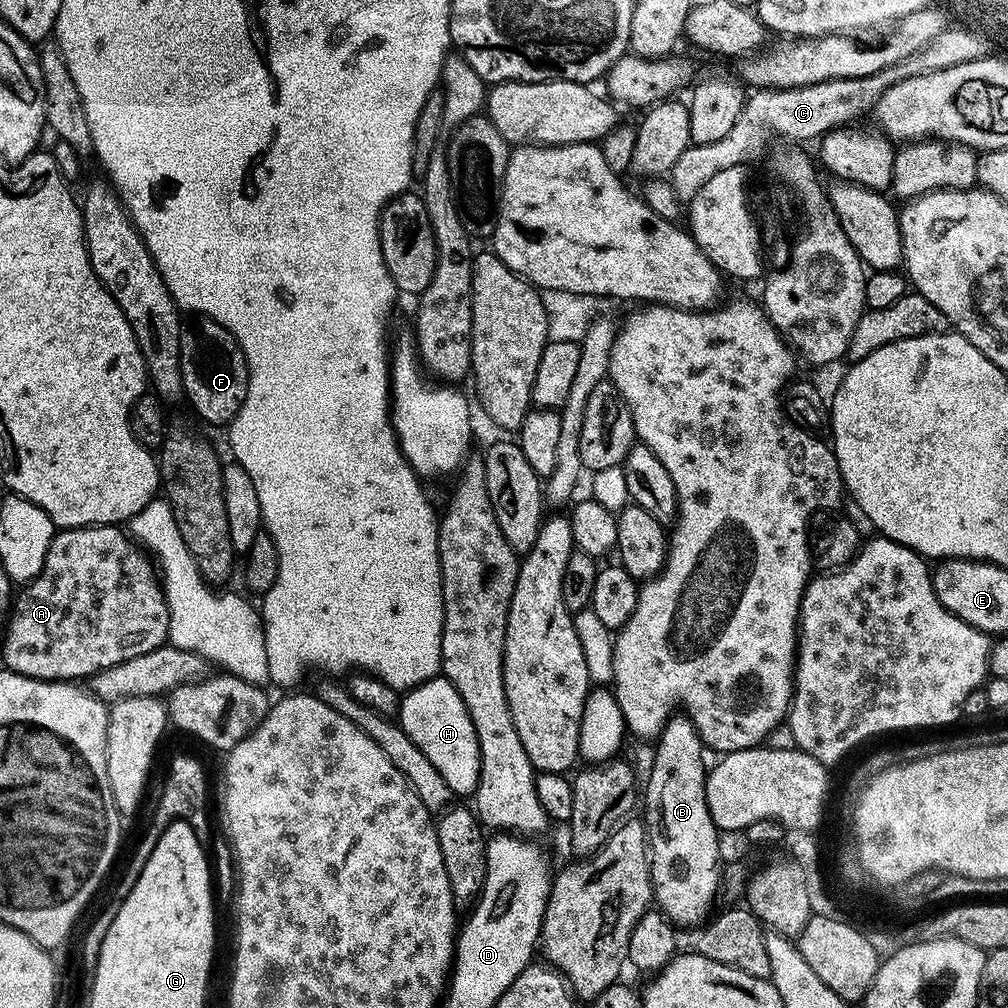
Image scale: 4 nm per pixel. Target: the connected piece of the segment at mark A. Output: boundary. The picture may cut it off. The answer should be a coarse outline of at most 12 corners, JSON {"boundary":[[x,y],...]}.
{"boundary":[[57,531],[3,667],[76,682],[168,639],[145,549]]}

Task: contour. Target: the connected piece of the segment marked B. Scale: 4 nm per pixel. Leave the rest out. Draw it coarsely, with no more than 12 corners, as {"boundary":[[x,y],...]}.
{"boundary":[[683,714],[655,741],[642,819],[654,904],[681,929],[721,891],[706,749]]}

